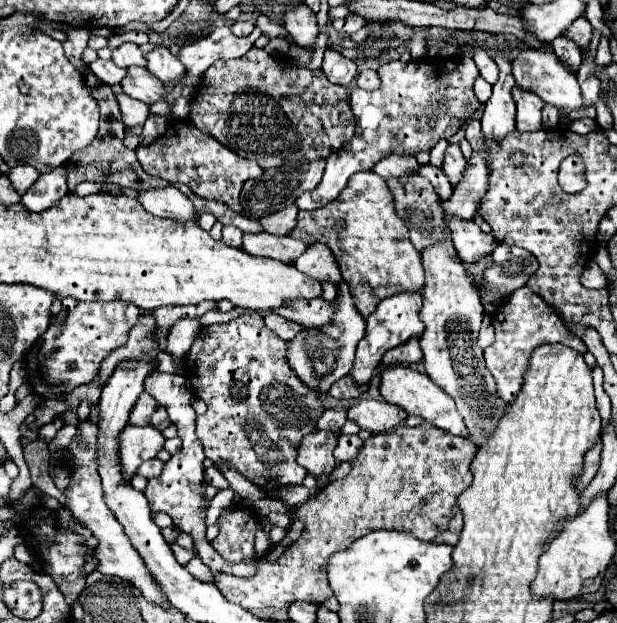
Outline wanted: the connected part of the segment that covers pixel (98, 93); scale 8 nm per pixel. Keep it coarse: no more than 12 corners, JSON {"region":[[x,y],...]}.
{"region":[[86,87],[100,107],[98,137],[68,163],[68,189],[82,181],[136,191],[166,187],[126,149],[116,93]]}

